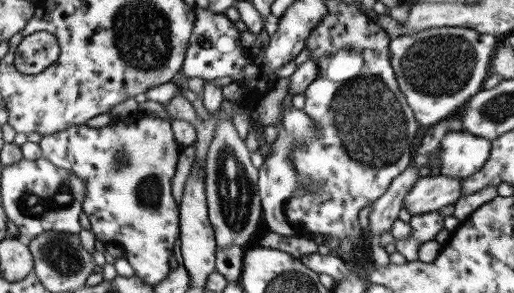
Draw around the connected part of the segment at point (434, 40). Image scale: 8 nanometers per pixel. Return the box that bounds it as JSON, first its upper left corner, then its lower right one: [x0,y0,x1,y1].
[389,27,495,126]

